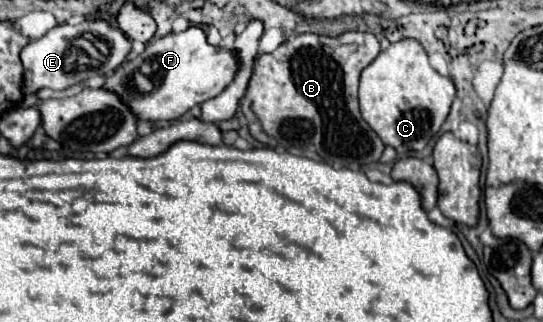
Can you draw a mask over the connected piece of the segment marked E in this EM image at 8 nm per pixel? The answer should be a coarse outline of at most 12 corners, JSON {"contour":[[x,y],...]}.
{"contour":[[104,19],[56,25],[22,49],[24,91],[62,91],[126,63]]}

